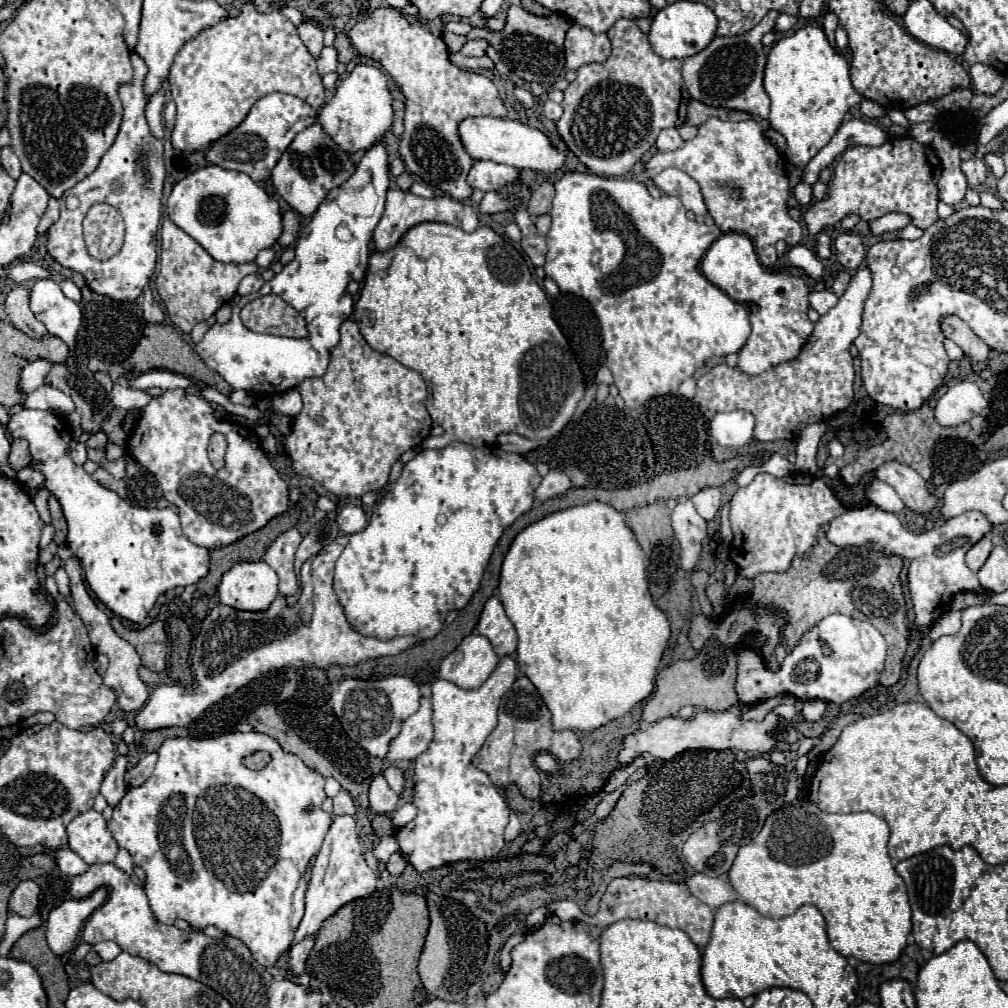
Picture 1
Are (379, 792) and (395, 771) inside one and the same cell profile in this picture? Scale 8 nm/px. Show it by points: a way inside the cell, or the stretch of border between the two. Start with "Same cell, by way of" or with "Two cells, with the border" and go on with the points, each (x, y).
Two cells, with the border (382, 773), (383, 778), (389, 783), (389, 788), (398, 797), (402, 798)

